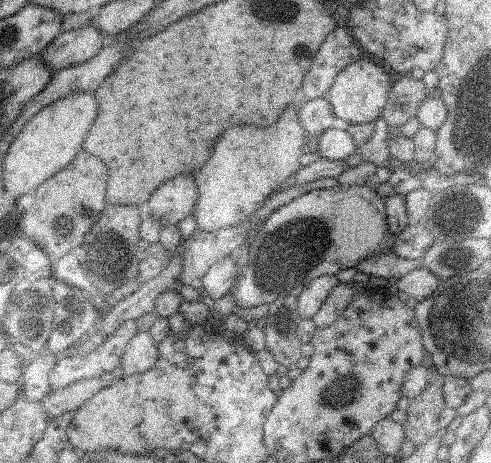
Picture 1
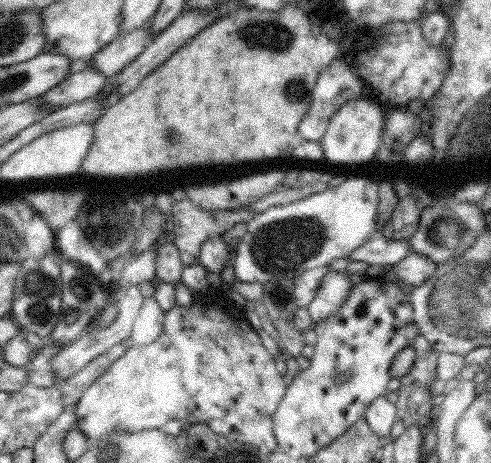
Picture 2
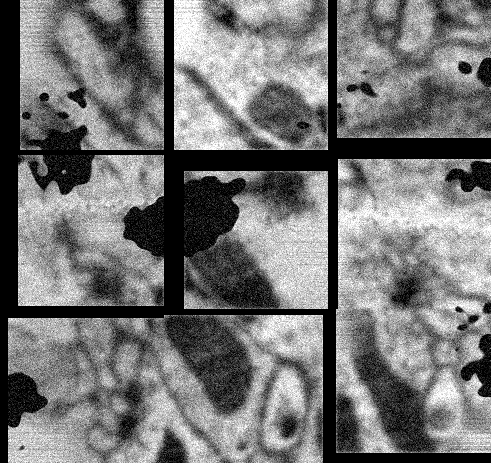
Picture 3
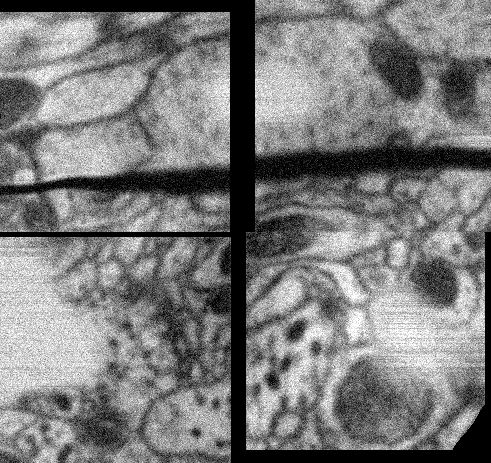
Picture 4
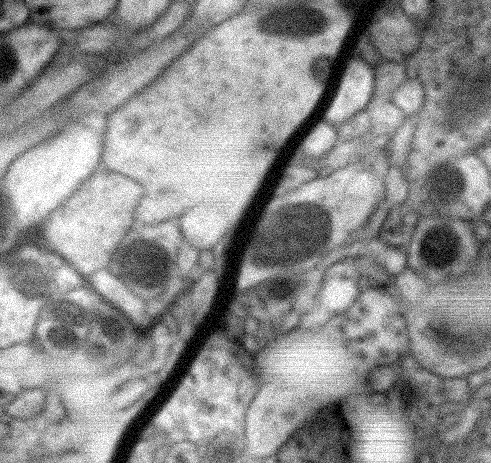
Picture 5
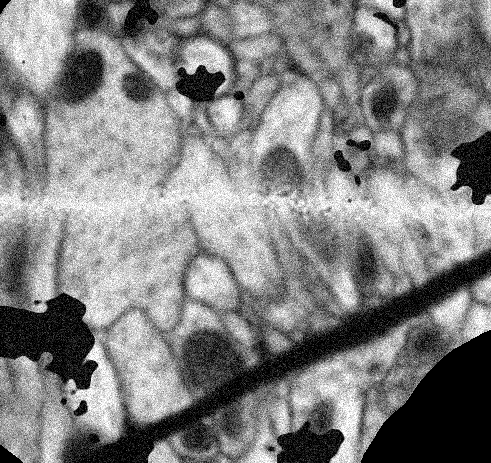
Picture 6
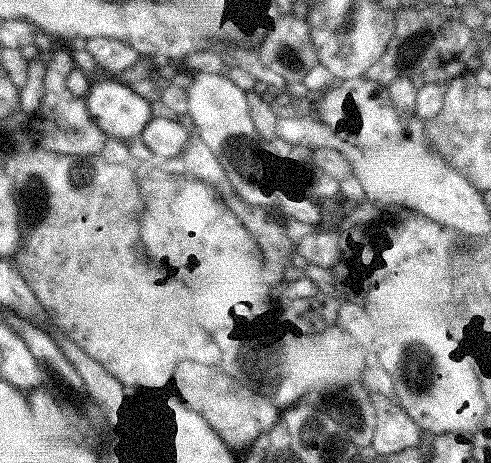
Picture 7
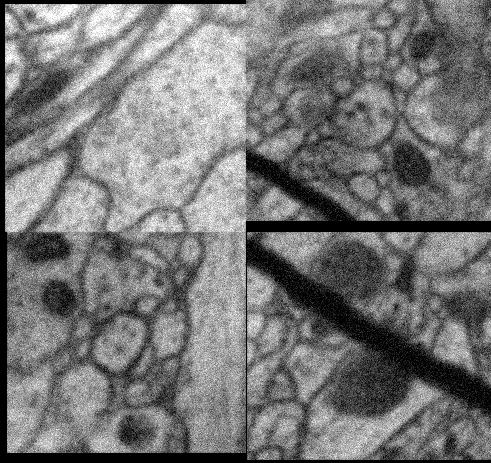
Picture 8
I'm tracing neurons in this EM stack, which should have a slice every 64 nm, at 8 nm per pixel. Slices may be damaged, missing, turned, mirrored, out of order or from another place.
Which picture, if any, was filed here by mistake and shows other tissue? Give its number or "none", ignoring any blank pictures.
3

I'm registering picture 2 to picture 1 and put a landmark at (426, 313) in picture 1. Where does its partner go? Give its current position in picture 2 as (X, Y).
(424, 295)

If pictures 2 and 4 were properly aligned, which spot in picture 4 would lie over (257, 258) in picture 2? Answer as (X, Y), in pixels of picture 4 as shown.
(225, 258)

